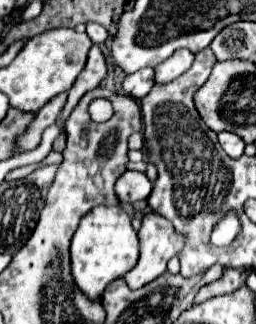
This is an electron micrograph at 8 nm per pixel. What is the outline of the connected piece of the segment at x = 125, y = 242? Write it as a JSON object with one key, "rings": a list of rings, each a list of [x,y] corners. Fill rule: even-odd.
{"rings":[[[96,206],[82,220],[70,244],[72,276],[76,286],[90,298],[100,300],[104,288],[132,270],[138,262],[138,234],[130,224],[130,216],[120,206]]]}

